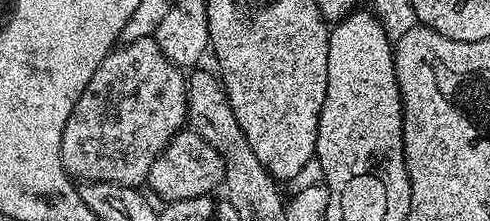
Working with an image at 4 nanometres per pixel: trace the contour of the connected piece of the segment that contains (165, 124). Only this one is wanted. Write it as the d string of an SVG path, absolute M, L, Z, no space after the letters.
M154 36L142 37L136 41L126 42L122 47L124 49L119 49L120 47L112 48L111 52L107 54L107 58L101 63L101 67L97 67L97 71L93 75L93 79L89 79L85 91L81 91L81 95L77 99L77 103L73 107L69 119L65 123L65 131L61 135L61 159L63 160L63 165L66 167L68 174L79 183L104 181L105 183L117 185L142 186L149 175L149 167L153 167L153 163L159 158L161 151L165 151L168 143L188 124L187 77L184 70L172 63L163 54L159 44L155 42Z

